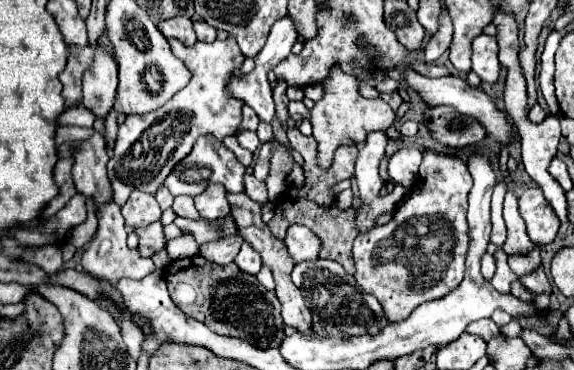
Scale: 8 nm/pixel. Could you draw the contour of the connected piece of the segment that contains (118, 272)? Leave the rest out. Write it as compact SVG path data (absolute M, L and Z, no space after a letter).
M114 200L104 202L98 208L98 230L94 234L94 238L88 242L88 250L84 250L82 254L82 268L84 272L88 272L90 276L96 276L98 280L106 280L110 284L118 282L120 278L134 278L140 280L144 276L148 276L156 266L152 264L150 258L142 258L138 250L130 250L126 246L126 226L124 226L124 218L120 214L120 208Z

